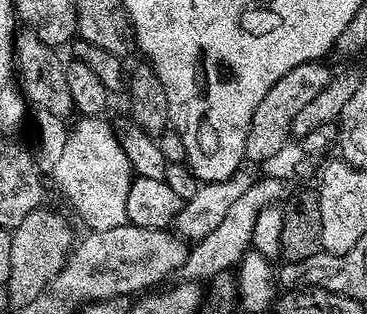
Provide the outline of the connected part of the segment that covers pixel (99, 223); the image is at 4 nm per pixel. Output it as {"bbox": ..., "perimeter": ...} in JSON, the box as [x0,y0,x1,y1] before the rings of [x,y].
{"bbox":[52,117,133,232],"perimeter":[[[83,117],[67,131],[52,175],[61,192],[66,196],[77,216],[93,232],[114,230],[128,222],[127,200],[133,172],[117,131],[103,117]]]}

